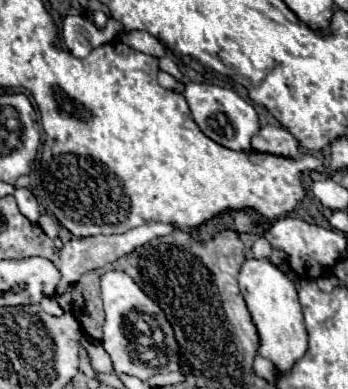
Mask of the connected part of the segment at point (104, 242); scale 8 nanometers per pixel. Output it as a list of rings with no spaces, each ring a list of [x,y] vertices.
[[[150,223],[150,225],[142,225],[142,227],[136,227],[136,229],[130,229],[122,235],[94,235],[94,237],[84,237],[84,239],[70,239],[64,243],[64,247],[60,249],[60,255],[58,255],[58,269],[62,273],[62,279],[60,279],[60,285],[58,285],[58,295],[56,295],[56,301],[60,303],[60,307],[68,313],[72,309],[72,301],[70,301],[70,289],[72,285],[84,275],[88,273],[90,269],[98,269],[98,267],[104,267],[128,253],[132,253],[136,247],[142,247],[146,245],[150,239],[154,237],[162,237],[166,233],[174,231],[172,225],[166,225],[166,223]]]

